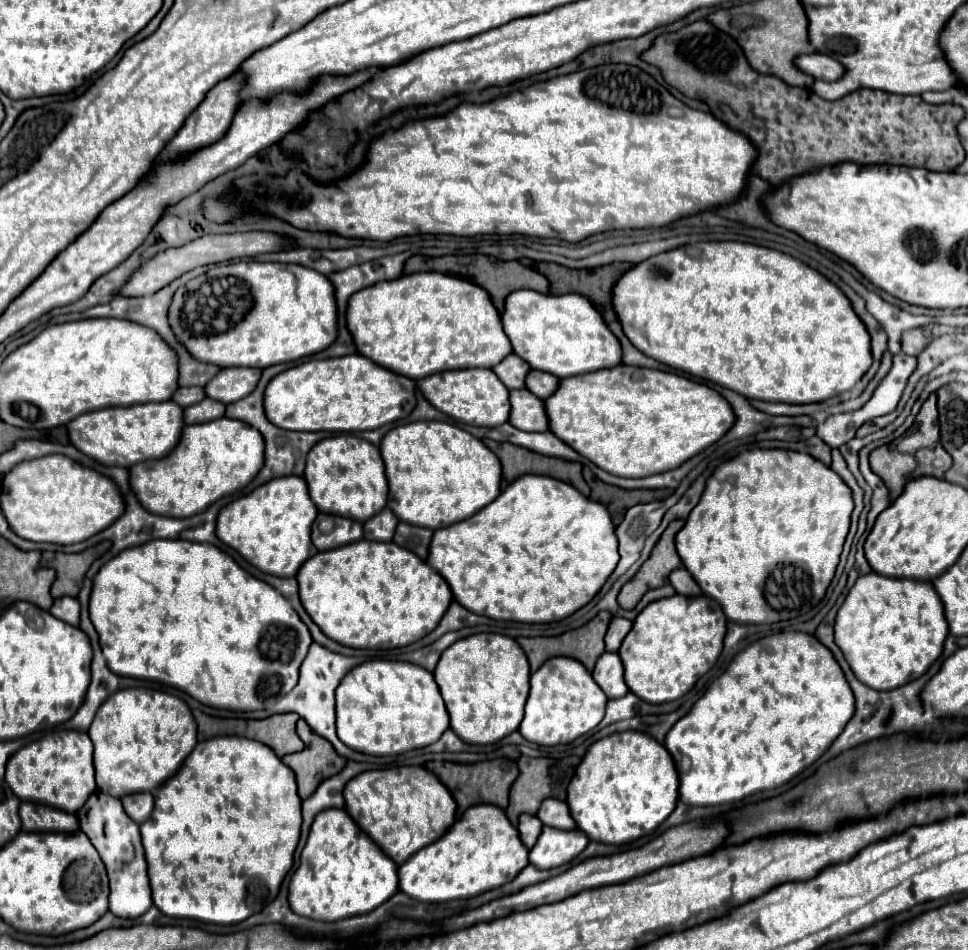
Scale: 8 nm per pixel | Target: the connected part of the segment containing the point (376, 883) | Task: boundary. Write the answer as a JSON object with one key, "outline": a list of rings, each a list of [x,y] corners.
{"outline":[[[325,809],[315,817],[299,869],[289,885],[289,905],[297,915],[339,921],[373,911],[397,891],[397,863],[379,849],[345,809]]]}

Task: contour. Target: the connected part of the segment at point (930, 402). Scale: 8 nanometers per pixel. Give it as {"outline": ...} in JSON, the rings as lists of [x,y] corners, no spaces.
{"outline":[[[931,393],[919,411],[921,419],[937,419],[937,395]]]}

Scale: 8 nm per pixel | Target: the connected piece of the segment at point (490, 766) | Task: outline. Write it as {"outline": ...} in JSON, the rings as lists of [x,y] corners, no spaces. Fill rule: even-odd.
{"outline":[[[493,759],[493,761],[479,761],[479,763],[471,763],[471,765],[463,765],[463,763],[451,763],[451,761],[441,761],[433,765],[433,771],[437,773],[437,777],[449,787],[449,791],[453,793],[455,801],[457,801],[457,817],[463,815],[463,811],[471,805],[479,805],[479,803],[491,803],[491,805],[499,805],[501,809],[507,807],[509,803],[509,789],[513,785],[513,781],[519,775],[517,763],[511,759]]]}

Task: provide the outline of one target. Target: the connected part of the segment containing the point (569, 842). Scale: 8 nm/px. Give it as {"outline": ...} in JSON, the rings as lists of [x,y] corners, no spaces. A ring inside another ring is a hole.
{"outline":[[[543,827],[541,837],[529,853],[529,861],[539,869],[559,867],[563,863],[573,861],[585,847],[589,845],[589,837],[579,831],[561,831]]]}

